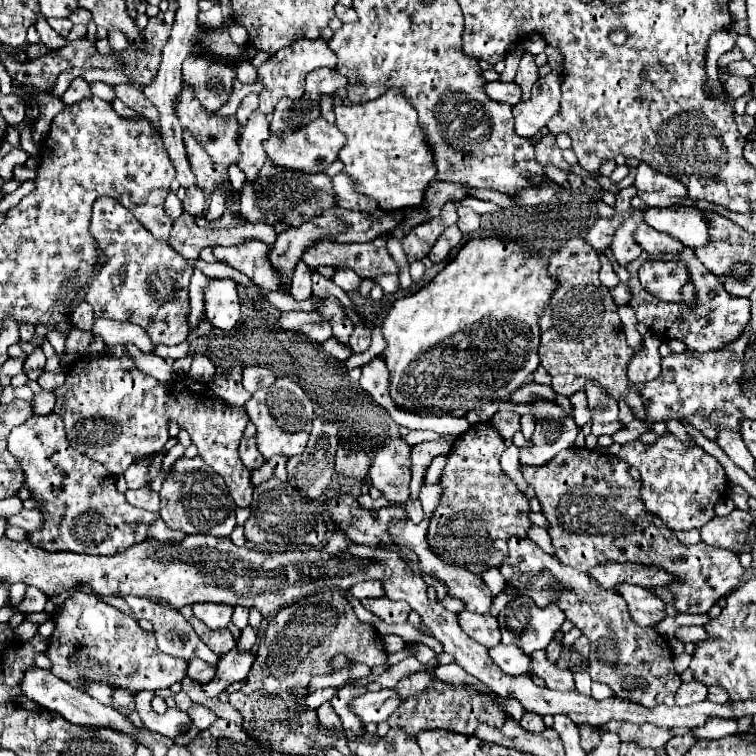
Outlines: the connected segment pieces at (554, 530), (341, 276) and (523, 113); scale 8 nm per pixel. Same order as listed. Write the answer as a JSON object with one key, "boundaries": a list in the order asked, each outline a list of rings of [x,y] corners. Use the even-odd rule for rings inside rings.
{"boundaries":[[[[568,448],[548,464],[522,470],[524,480],[534,486],[548,520],[554,556],[578,572],[586,572],[606,560],[656,564],[682,578],[682,586],[670,590],[676,596],[676,608],[686,614],[704,614],[718,598],[730,594],[744,574],[738,556],[726,548],[704,542],[684,546],[662,520],[642,506],[642,478],[634,466],[612,454],[600,454],[586,448]]],[[[334,268],[334,284],[340,286],[344,292],[356,292],[358,290],[360,276],[354,274],[348,268]]],[[[552,70],[546,78],[540,78],[534,84],[528,102],[520,102],[512,108],[516,134],[530,138],[538,134],[548,124],[548,120],[560,112],[560,84],[560,72]]]]}

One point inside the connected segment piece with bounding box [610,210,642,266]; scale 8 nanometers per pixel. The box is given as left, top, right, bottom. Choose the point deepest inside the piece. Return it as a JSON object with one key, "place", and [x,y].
{"place":[624,249]}

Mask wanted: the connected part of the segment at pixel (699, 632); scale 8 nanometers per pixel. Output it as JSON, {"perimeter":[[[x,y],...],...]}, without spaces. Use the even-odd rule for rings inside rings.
{"perimeter":[[[682,626],[676,630],[676,636],[682,638],[682,642],[702,642],[708,638],[708,632],[704,626]]]}

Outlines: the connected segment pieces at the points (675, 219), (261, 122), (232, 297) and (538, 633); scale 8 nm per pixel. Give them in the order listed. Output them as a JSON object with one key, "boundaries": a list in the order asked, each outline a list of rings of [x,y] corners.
{"boundaries":[[[[648,208],[644,210],[644,222],[662,234],[678,238],[684,246],[690,248],[704,246],[708,238],[708,226],[704,216],[692,208]]],[[[252,112],[242,134],[240,134],[240,150],[242,150],[242,162],[238,162],[240,170],[244,170],[246,180],[256,180],[260,168],[266,162],[266,150],[264,142],[268,140],[268,120],[262,112]]],[[[210,280],[210,284],[204,288],[204,298],[208,320],[224,332],[234,330],[240,316],[240,302],[234,280]]],[[[524,598],[510,600],[498,614],[502,644],[516,644],[524,654],[546,650],[562,622],[564,614],[556,604],[538,608]]]]}

